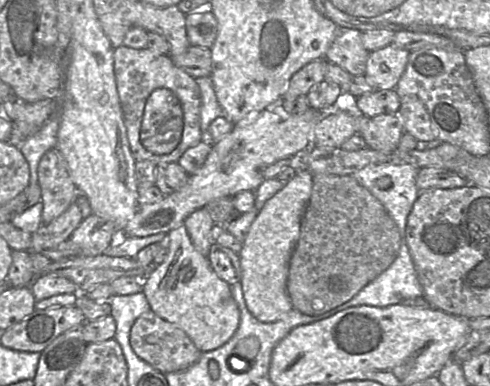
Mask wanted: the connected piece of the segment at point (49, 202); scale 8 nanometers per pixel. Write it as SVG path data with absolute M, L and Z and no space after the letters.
M56 148L43 155L37 174L42 192L42 224L47 225L68 210L79 191L72 180L66 160Z

